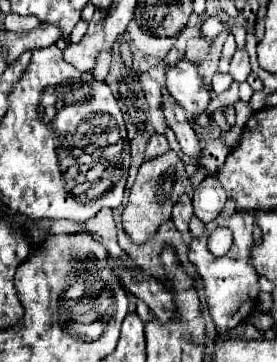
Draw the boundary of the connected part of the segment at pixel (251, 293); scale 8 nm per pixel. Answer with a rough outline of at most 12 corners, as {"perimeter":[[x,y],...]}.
{"perimeter":[[253,213],[225,221],[233,245],[215,257],[193,237],[209,313],[219,331],[237,327],[255,307],[259,285],[251,263]]}

